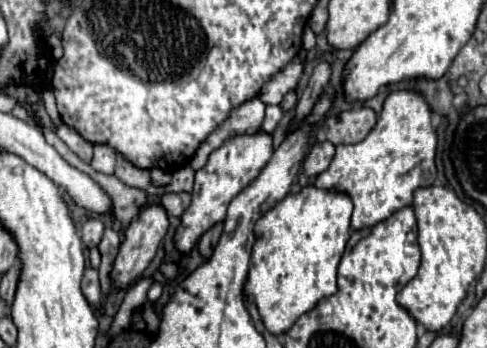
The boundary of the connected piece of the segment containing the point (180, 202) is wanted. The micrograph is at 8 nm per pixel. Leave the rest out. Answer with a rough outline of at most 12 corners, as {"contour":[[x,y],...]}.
{"contour":[[166,193],[160,205],[180,217],[191,203],[189,193]]}

